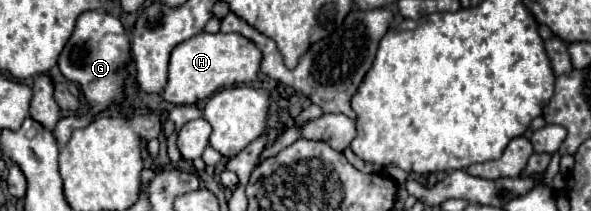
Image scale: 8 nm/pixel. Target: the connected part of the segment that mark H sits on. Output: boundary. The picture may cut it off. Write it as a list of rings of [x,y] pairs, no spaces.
[[[216,32],[216,34],[196,34],[186,42],[178,44],[170,56],[168,84],[164,88],[164,100],[172,104],[196,104],[220,88],[234,84],[254,82],[260,70],[262,52],[256,44],[238,32]]]

